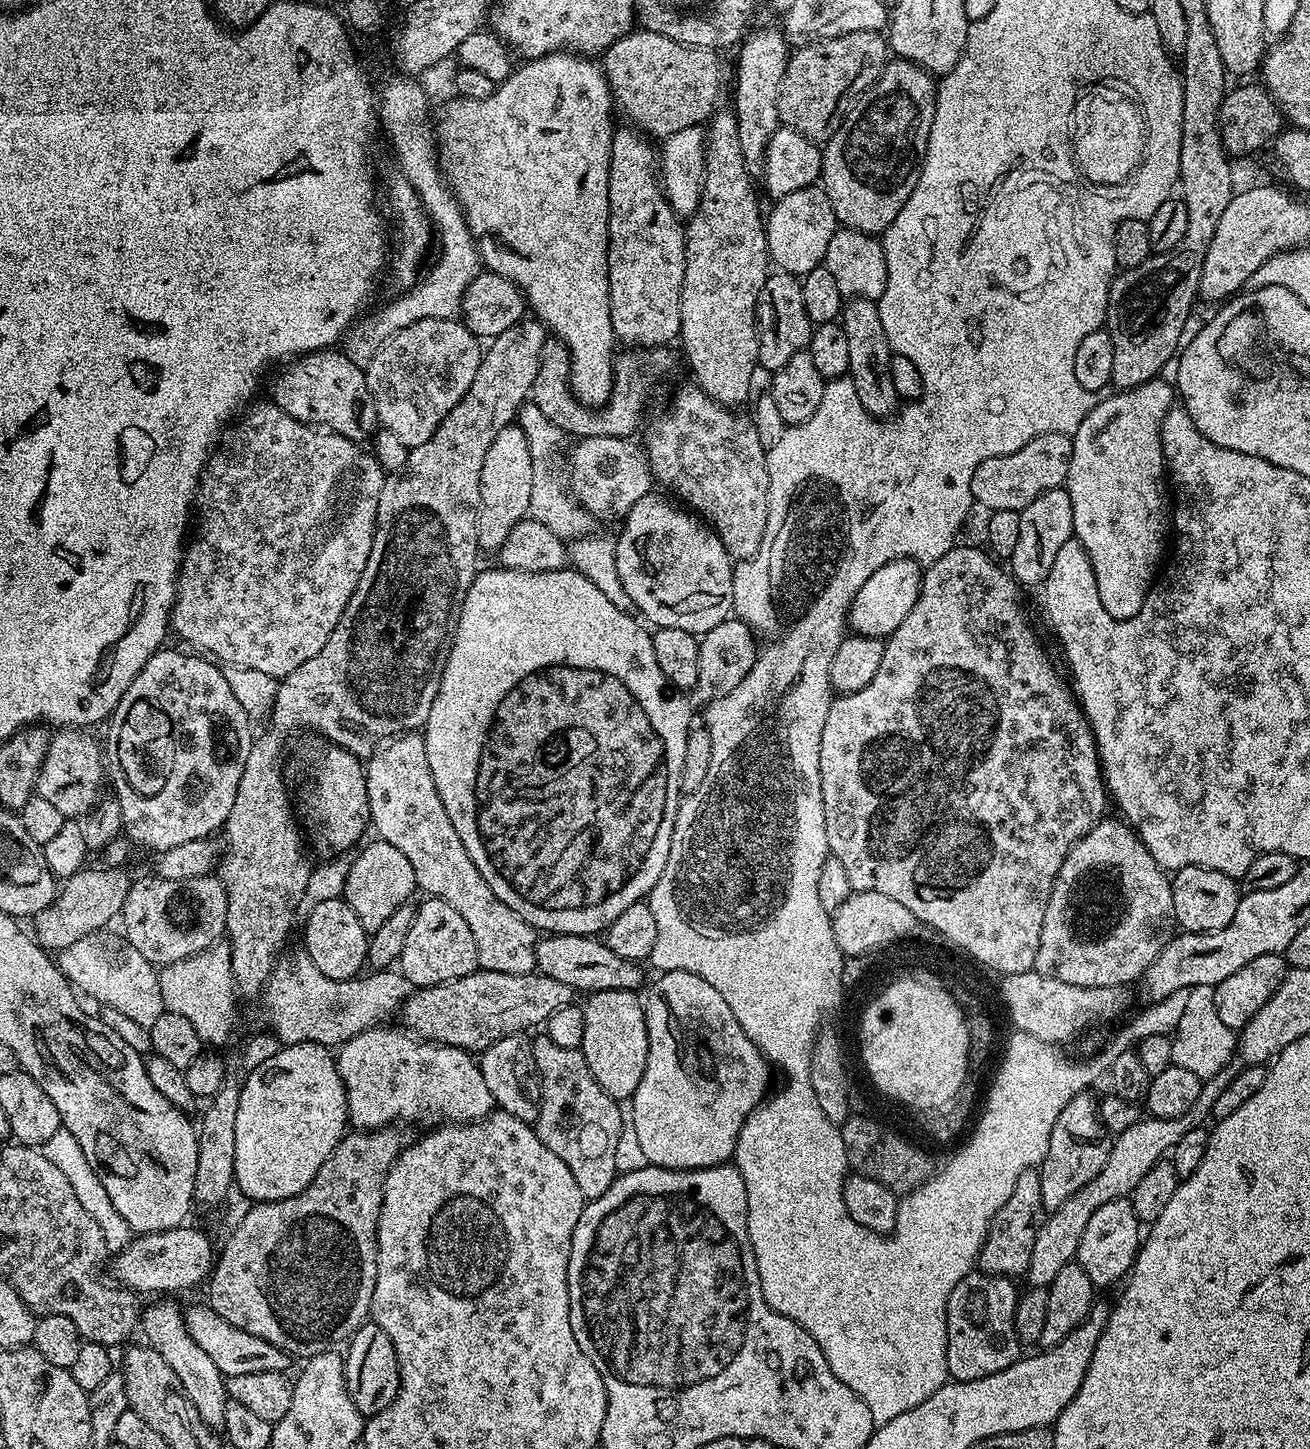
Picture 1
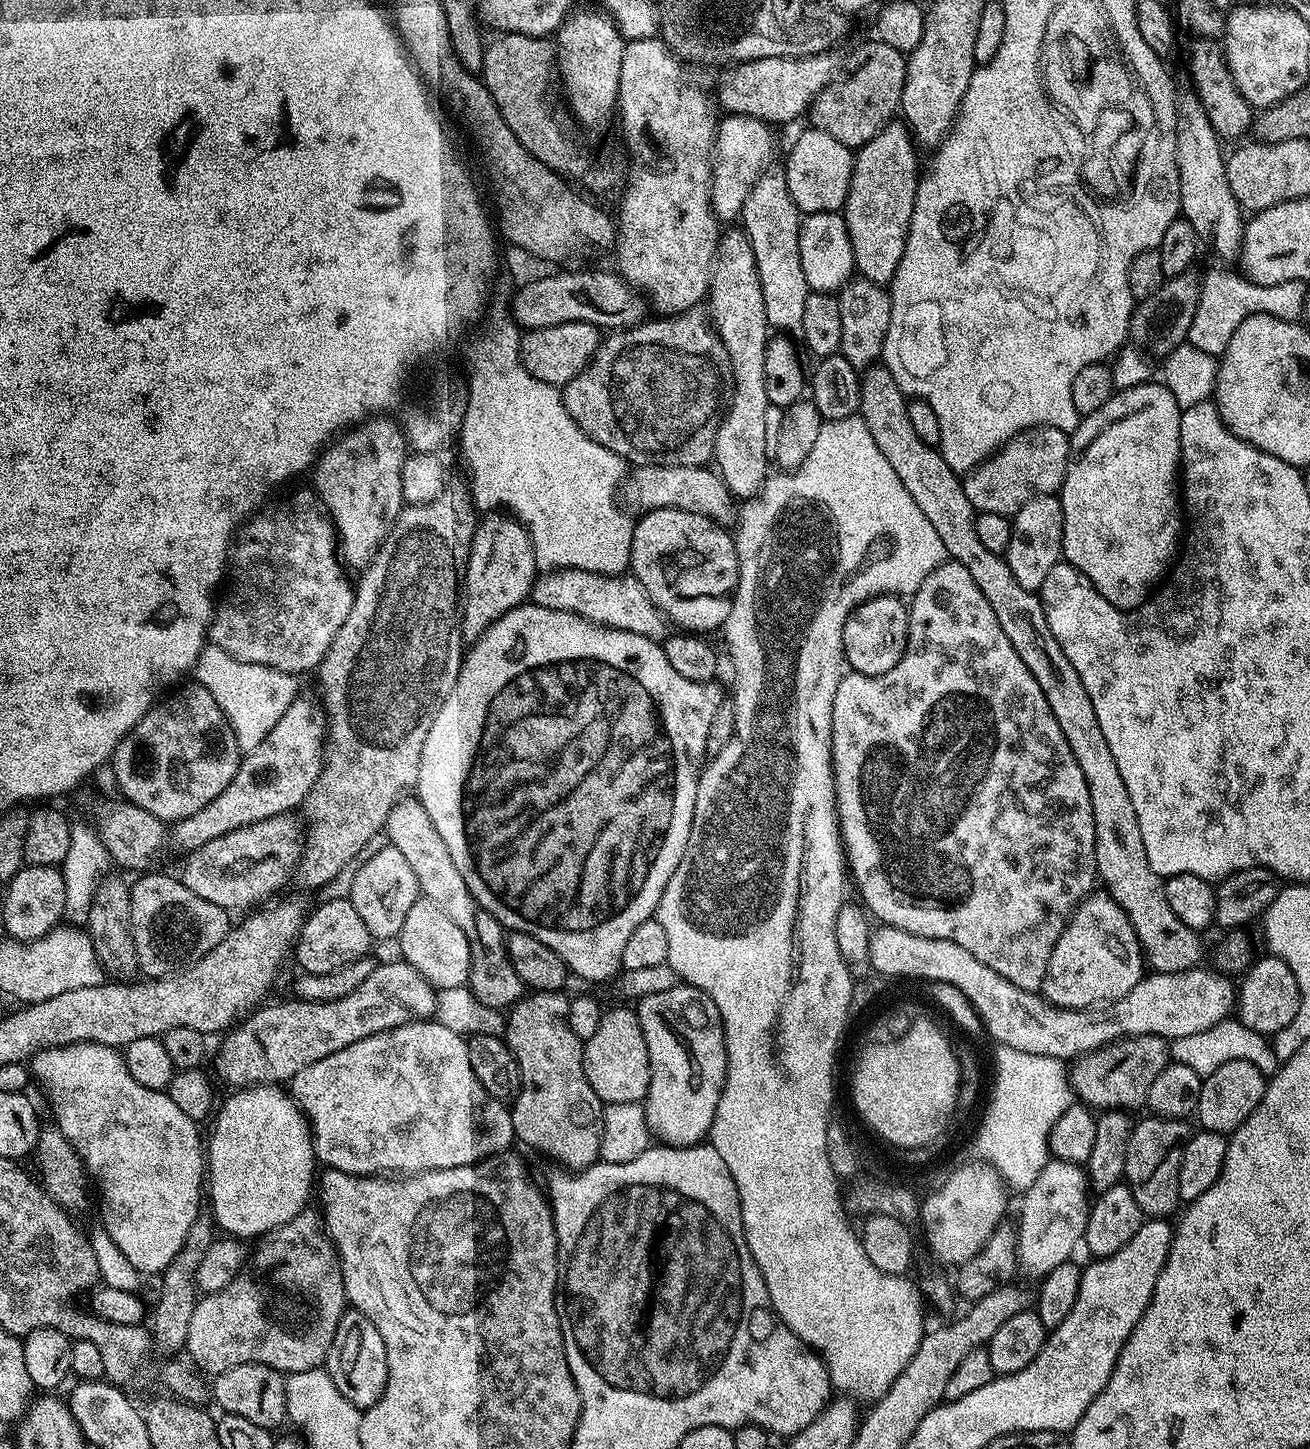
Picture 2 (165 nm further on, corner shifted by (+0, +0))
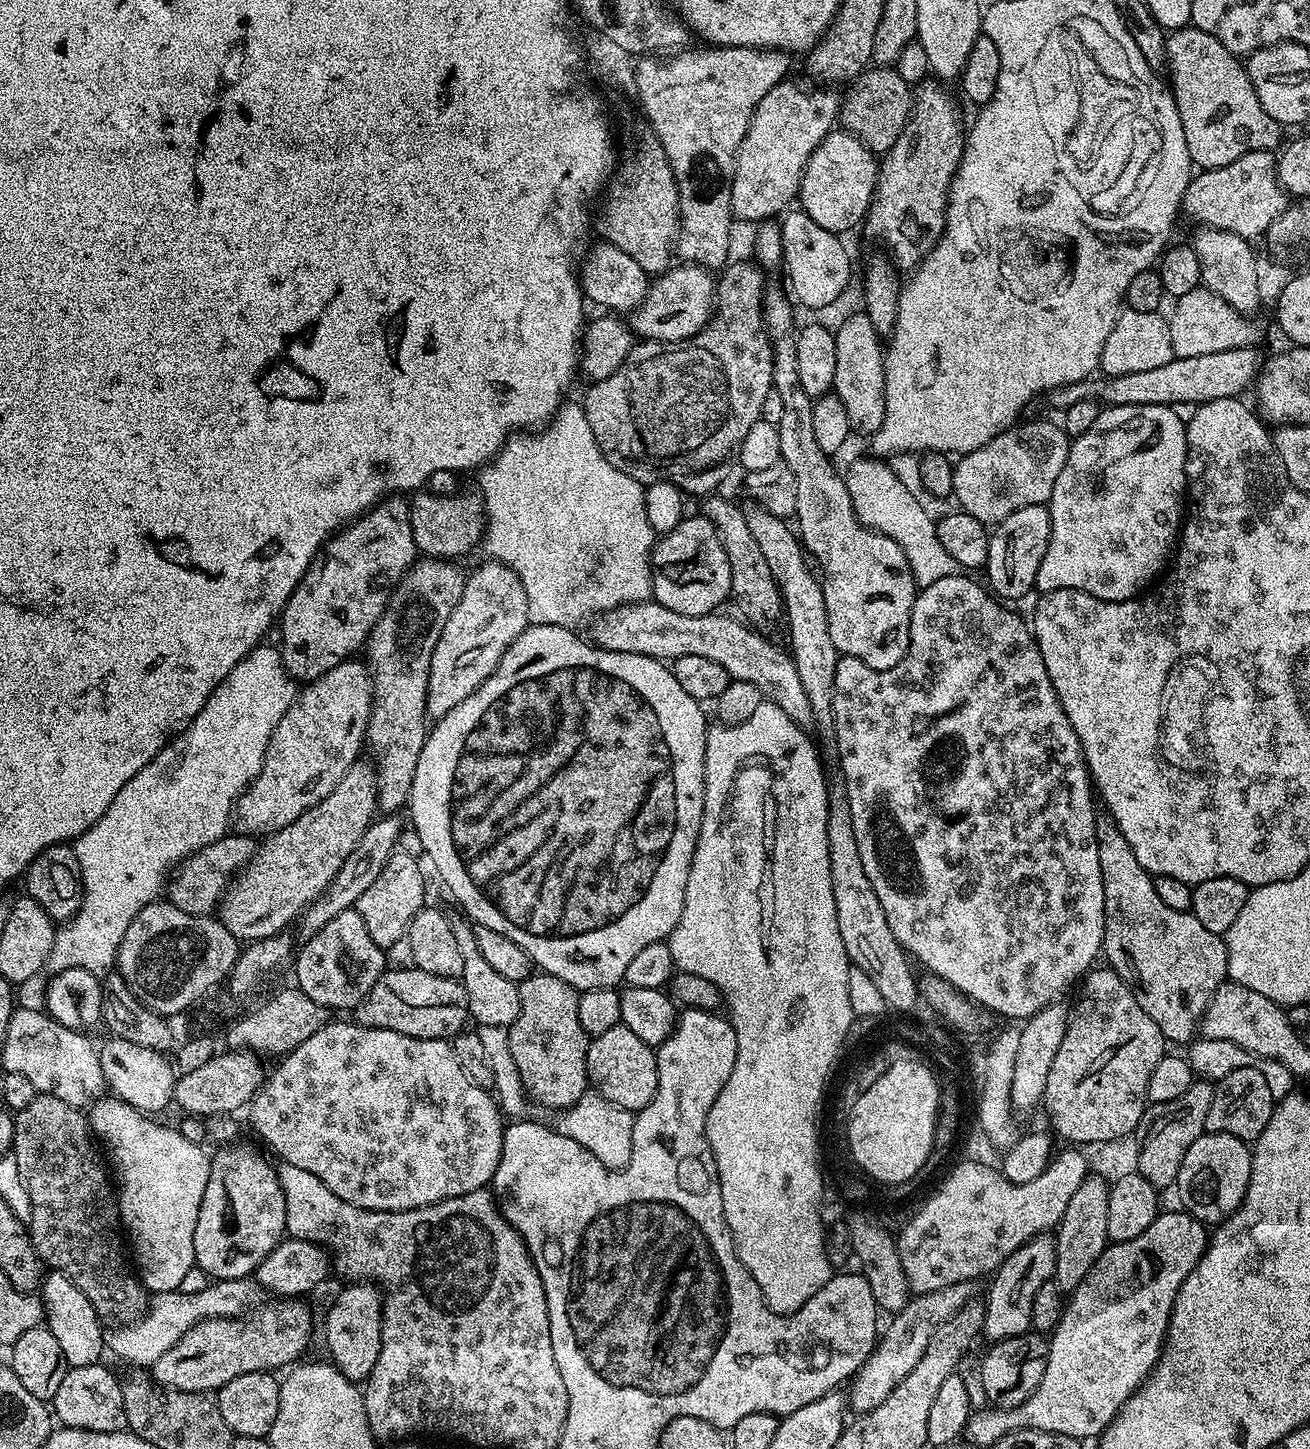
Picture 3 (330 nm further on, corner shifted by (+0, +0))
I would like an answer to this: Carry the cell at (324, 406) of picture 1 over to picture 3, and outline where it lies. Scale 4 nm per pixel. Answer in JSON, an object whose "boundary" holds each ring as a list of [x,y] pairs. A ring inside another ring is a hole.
{"boundary":[[[392,494],[387,498],[381,499],[380,503],[374,508],[368,509],[363,516],[352,521],[343,530],[335,533],[324,545],[317,559],[313,560],[306,573],[296,589],[292,592],[292,597],[286,602],[284,611],[278,617],[278,629],[280,628],[280,641],[278,647],[280,657],[284,659],[284,669],[288,671],[288,675],[296,682],[311,682],[319,678],[322,674],[326,674],[326,670],[334,670],[334,666],[338,666],[343,660],[351,660],[357,655],[356,652],[365,647],[368,642],[368,636],[374,630],[374,626],[378,622],[378,618],[382,618],[382,614],[388,609],[388,601],[391,600],[393,592],[396,590],[396,585],[403,580],[408,569],[416,563],[418,559],[418,551],[414,542],[414,537],[411,534],[410,514],[408,513],[409,501],[403,495]]]}

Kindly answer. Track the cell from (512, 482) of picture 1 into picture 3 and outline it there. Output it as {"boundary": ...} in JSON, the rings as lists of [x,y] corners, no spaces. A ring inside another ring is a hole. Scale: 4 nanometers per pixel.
{"boundary":[[[495,558],[487,562],[489,564],[474,569],[465,579],[462,598],[450,618],[446,618],[438,646],[434,646],[428,679],[428,714],[433,721],[454,710],[458,702],[470,698],[470,694],[494,674],[502,654],[506,654],[514,638],[530,623],[526,590],[522,590],[518,574]]]}

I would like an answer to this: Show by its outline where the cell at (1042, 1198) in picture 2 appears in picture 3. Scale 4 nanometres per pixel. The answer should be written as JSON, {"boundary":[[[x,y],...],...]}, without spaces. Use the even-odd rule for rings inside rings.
{"boundary":[[[1041,1234],[1028,1240],[1010,1258],[1000,1263],[991,1277],[992,1285],[988,1288],[988,1300],[983,1301],[984,1330],[983,1335],[989,1336],[989,1341],[1014,1338],[1018,1334],[1029,1331],[1030,1310],[1034,1307],[1034,1294],[1047,1280],[1054,1277],[1054,1258],[1056,1257],[1056,1241],[1051,1235]]]}

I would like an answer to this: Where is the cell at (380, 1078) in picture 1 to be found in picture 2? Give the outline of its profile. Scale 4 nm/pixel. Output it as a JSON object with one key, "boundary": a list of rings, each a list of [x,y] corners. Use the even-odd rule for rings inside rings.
{"boundary":[[[435,1019],[416,1020],[413,1024],[391,1028],[370,1038],[362,1038],[362,1042],[354,1042],[354,1046],[346,1046],[346,1050],[338,1050],[338,1054],[326,1054],[326,1058],[306,1066],[306,1070],[298,1070],[298,1074],[290,1081],[290,1095],[301,1112],[308,1117],[312,1129],[312,1148],[316,1152],[317,1161],[325,1169],[333,1168],[351,1176],[407,1178],[422,1172],[450,1170],[476,1164],[479,1160],[488,1159],[489,1156],[507,1153],[511,1149],[508,1147],[514,1144],[509,1105],[503,1100],[494,1098],[485,1090],[482,1082],[478,1082],[478,1074],[474,1074],[474,1066],[470,1066],[467,1039],[454,1034],[454,1030],[446,1030],[446,1026],[437,1024]]]}

